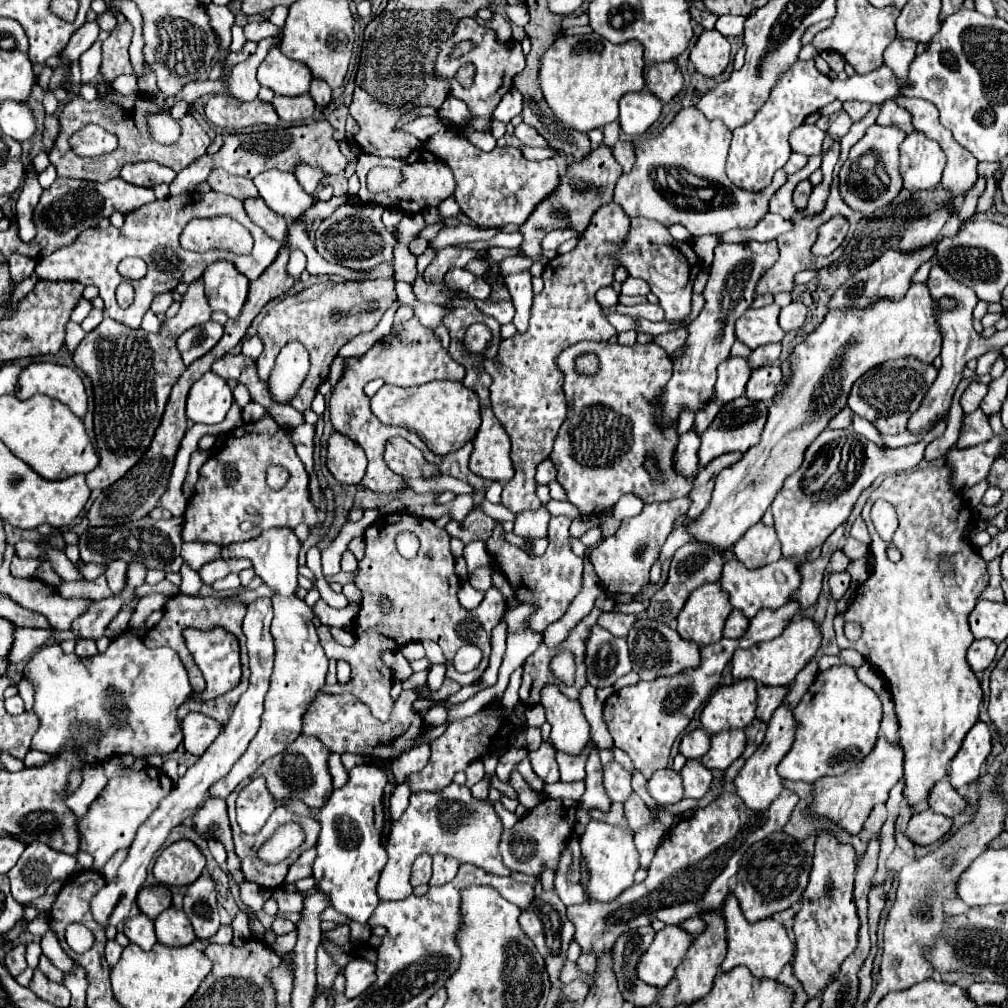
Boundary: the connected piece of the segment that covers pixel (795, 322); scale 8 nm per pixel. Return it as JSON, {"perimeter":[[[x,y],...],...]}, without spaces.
{"perimeter":[[[789,303],[787,307],[781,309],[779,313],[779,325],[783,331],[797,331],[803,327],[805,323],[805,315],[807,315],[807,309],[803,303]]]}

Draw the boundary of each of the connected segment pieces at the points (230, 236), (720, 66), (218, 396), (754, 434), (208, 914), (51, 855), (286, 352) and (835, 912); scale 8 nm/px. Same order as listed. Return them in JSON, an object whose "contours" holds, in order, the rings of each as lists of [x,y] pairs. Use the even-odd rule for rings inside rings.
{"contours":[[[[231,217],[195,218],[181,233],[181,247],[189,251],[223,249],[247,255],[253,249],[253,237]]],[[[715,29],[703,31],[691,49],[691,63],[705,77],[719,77],[731,61],[731,43]]],[[[205,373],[193,383],[187,397],[187,417],[193,423],[215,425],[221,423],[233,403],[233,395],[225,379],[215,373]]],[[[737,397],[733,403],[725,403],[723,409],[717,413],[717,419],[705,429],[701,435],[701,447],[699,447],[699,465],[705,467],[709,461],[713,461],[719,455],[739,451],[745,453],[749,447],[757,445],[761,439],[761,431],[765,427],[767,419],[767,405],[763,401],[751,401],[747,397]]],[[[203,873],[195,883],[187,887],[183,911],[187,913],[197,939],[207,939],[219,929],[217,913],[217,889],[211,873]]],[[[41,841],[27,845],[17,865],[7,873],[13,899],[27,903],[41,897],[53,881],[69,879],[75,871],[75,865],[75,855],[53,851]]],[[[297,341],[287,343],[275,363],[269,377],[269,391],[277,403],[289,403],[289,399],[299,391],[303,379],[309,371],[309,353]]],[[[819,835],[809,885],[803,891],[801,911],[795,915],[795,959],[793,973],[803,985],[807,997],[815,997],[839,971],[841,963],[857,947],[859,917],[853,901],[853,877],[857,855],[851,845],[841,845],[831,835]]]]}

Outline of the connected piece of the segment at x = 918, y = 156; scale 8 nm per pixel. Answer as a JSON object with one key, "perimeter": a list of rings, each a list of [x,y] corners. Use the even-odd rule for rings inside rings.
{"perimeter":[[[913,131],[901,143],[901,177],[907,189],[931,189],[941,181],[945,153],[939,143]]]}

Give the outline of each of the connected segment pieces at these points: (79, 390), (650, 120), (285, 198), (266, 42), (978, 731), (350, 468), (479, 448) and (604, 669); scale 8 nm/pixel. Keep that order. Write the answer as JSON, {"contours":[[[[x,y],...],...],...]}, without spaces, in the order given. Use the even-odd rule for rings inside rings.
{"contours":[[[[33,363],[21,371],[15,395],[19,399],[29,399],[41,393],[51,399],[65,403],[77,417],[87,413],[87,393],[81,377],[63,365],[55,363]]],[[[647,89],[639,93],[627,93],[621,97],[619,123],[623,133],[641,135],[645,133],[661,115],[661,101]]],[[[263,171],[253,179],[253,183],[267,207],[287,221],[301,217],[313,205],[313,197],[303,191],[295,175],[289,171]]],[[[275,37],[269,39],[261,39],[261,43],[257,45],[257,53],[253,57],[249,57],[245,63],[239,63],[231,69],[231,75],[227,77],[227,85],[229,85],[229,95],[241,99],[241,101],[253,101],[257,99],[259,93],[259,81],[257,81],[257,67],[261,65],[261,61],[267,57],[271,45],[275,43]]],[[[977,721],[975,727],[967,733],[959,753],[949,763],[949,781],[955,789],[961,789],[977,781],[981,765],[985,763],[991,751],[991,733],[983,721]]],[[[333,433],[327,443],[327,469],[339,483],[357,485],[365,475],[365,451],[347,435]]],[[[487,409],[489,415],[481,417],[481,429],[473,439],[473,453],[471,453],[471,471],[489,481],[509,481],[513,477],[513,463],[509,457],[511,439],[501,425],[501,421]]],[[[593,625],[585,643],[587,681],[593,687],[611,687],[619,677],[631,671],[627,641],[611,635],[607,629]]]]}

